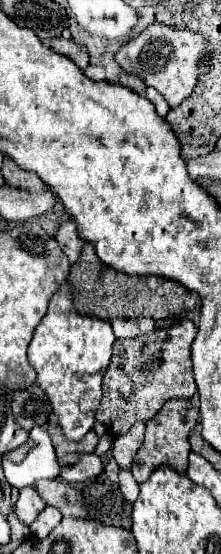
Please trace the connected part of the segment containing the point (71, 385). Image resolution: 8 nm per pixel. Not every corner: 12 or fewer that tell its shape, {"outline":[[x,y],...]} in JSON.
{"outline":[[68,281],[28,347],[60,427],[94,425],[110,321],[78,315]]}

